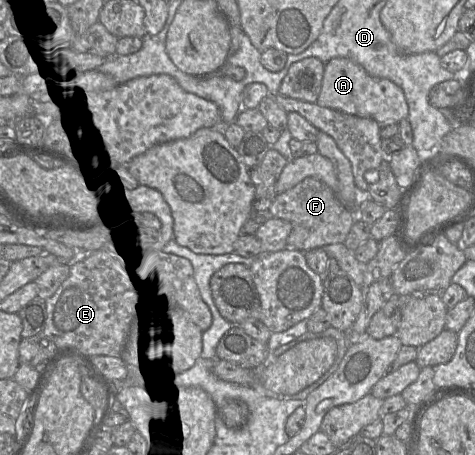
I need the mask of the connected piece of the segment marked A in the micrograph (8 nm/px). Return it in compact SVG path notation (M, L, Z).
M333 58L325 64L321 91L316 103L321 107L373 119L380 125L399 123L408 118L409 114L405 95L398 85L389 79L369 75L360 64L348 58Z

